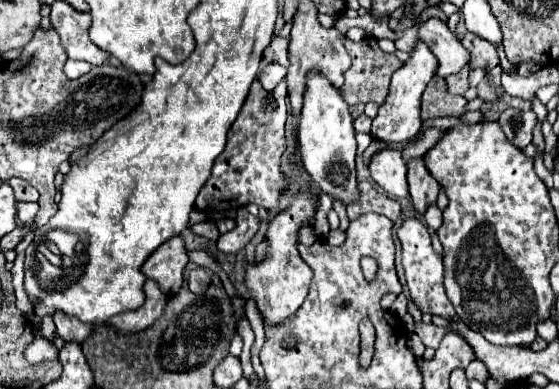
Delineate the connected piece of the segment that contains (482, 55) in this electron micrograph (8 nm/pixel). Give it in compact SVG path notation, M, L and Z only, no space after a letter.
M468 32L462 40L462 44L470 50L472 54L472 66L470 68L478 68L478 66L488 66L488 74L494 86L500 86L500 60L498 54L494 50L494 46L482 38L478 38L476 34Z

